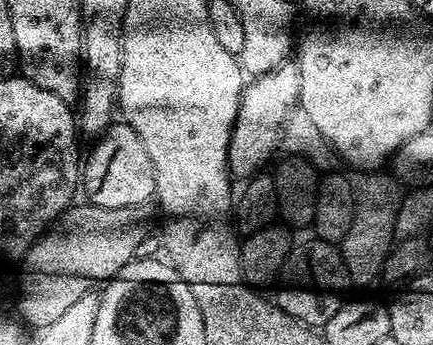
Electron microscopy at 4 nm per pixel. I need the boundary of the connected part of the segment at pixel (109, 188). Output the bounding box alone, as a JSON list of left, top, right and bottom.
[83,120,157,208]

